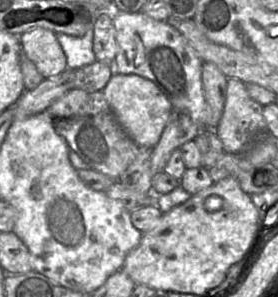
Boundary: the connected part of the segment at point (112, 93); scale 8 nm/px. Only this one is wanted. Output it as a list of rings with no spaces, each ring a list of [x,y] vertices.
[[[113,74],[103,93],[118,122],[139,148],[153,149],[174,112],[167,97],[150,80],[138,75]]]

